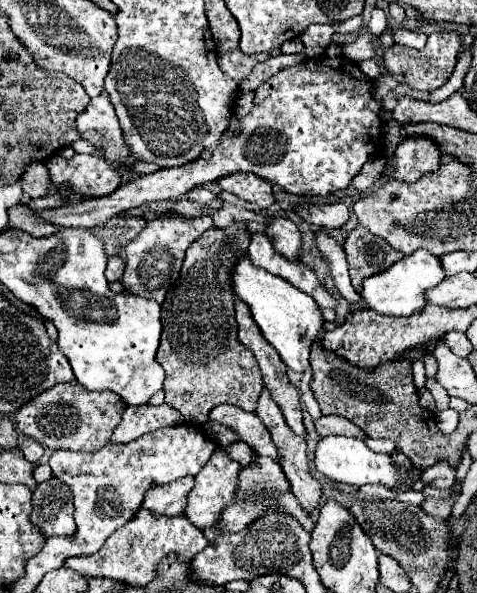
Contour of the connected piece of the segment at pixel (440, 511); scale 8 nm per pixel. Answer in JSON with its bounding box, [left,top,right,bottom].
[422,495,458,519]

